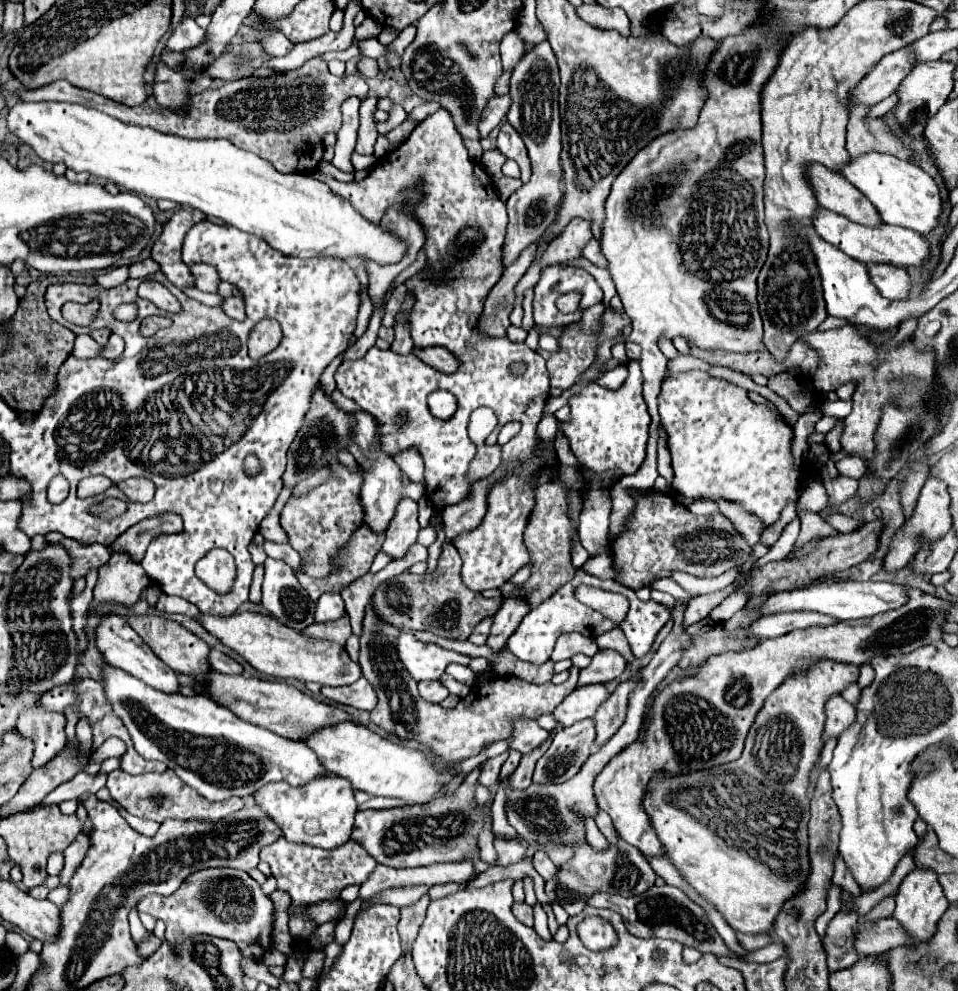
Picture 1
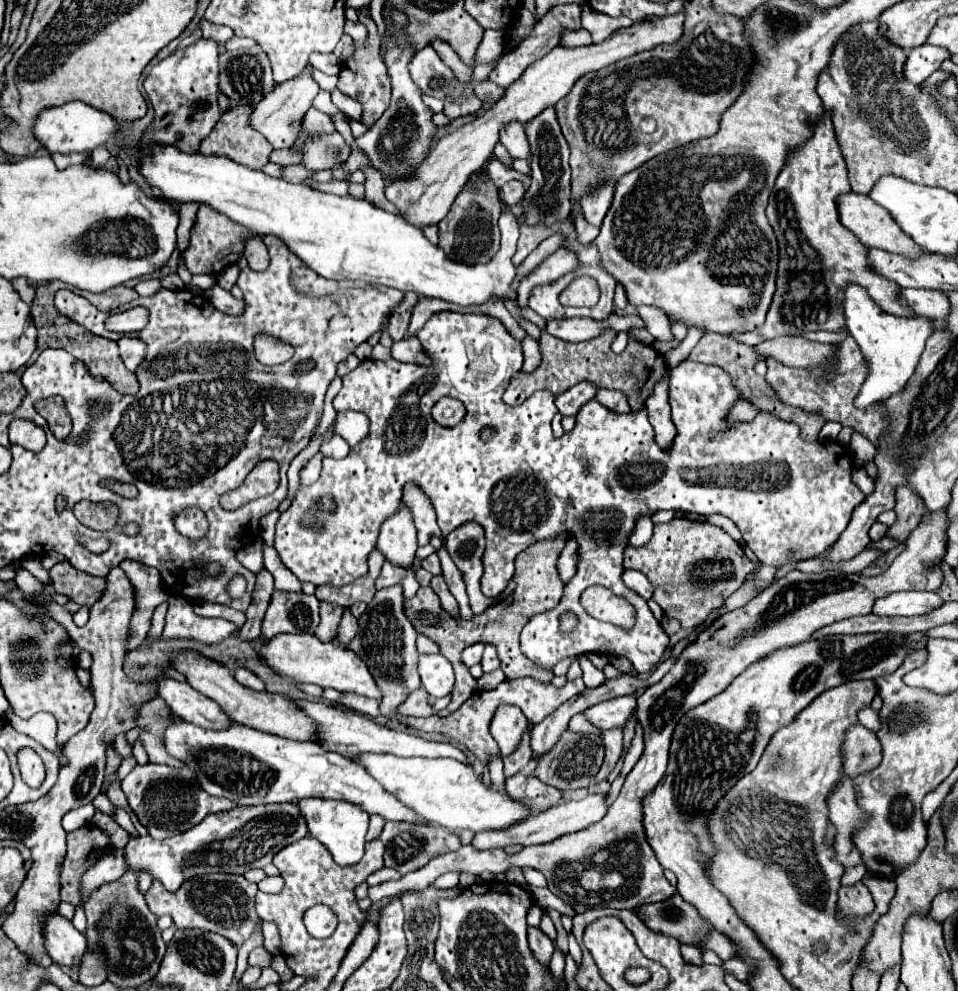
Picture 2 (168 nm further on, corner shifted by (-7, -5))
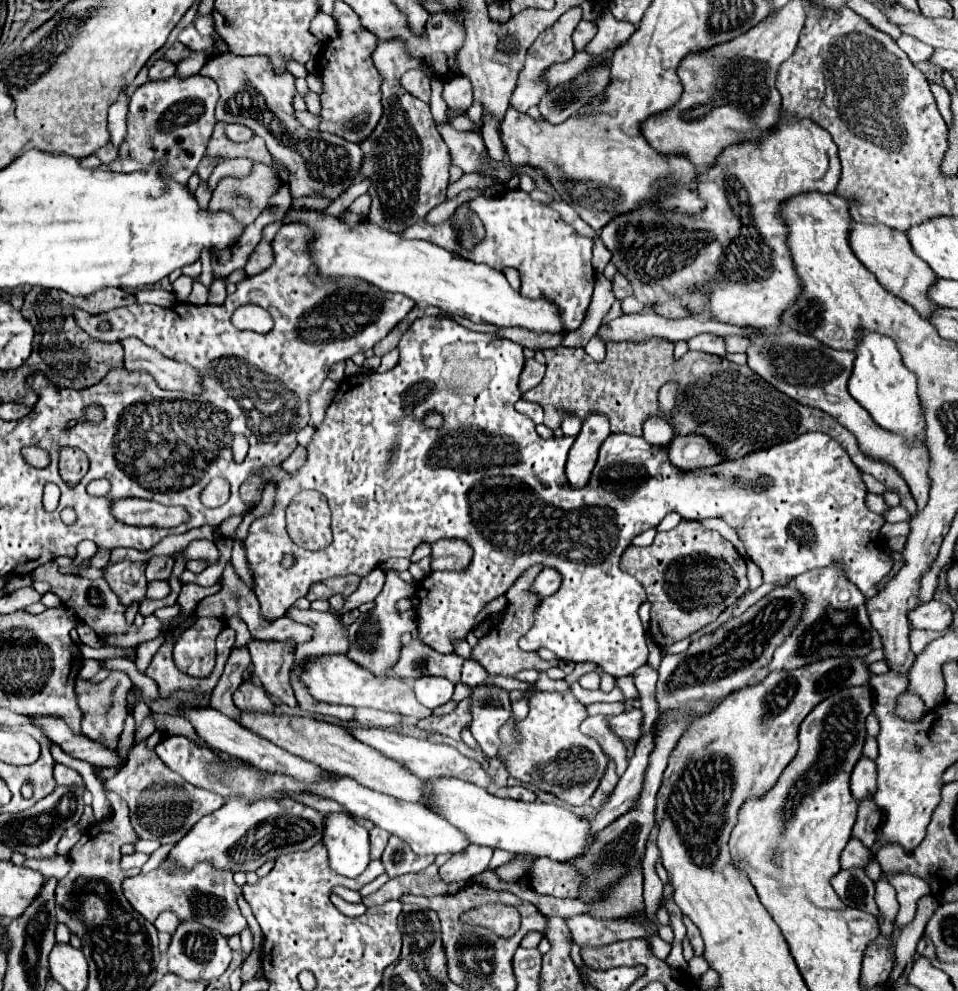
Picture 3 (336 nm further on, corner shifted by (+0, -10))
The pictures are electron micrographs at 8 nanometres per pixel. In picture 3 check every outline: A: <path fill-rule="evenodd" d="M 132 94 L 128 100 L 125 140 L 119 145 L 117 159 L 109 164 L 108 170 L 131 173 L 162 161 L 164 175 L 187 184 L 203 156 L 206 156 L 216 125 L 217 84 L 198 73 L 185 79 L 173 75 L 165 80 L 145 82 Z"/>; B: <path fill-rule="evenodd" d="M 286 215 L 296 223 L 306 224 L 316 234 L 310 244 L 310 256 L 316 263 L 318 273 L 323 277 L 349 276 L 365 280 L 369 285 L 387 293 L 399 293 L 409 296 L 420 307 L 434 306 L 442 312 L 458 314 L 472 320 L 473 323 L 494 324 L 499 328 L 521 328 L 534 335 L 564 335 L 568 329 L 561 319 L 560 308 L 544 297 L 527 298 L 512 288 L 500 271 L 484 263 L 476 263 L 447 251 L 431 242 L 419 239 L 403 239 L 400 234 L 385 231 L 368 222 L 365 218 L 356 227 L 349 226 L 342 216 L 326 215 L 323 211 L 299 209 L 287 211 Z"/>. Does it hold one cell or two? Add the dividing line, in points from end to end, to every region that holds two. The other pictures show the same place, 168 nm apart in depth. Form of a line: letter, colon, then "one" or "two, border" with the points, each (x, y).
A: one
B: one

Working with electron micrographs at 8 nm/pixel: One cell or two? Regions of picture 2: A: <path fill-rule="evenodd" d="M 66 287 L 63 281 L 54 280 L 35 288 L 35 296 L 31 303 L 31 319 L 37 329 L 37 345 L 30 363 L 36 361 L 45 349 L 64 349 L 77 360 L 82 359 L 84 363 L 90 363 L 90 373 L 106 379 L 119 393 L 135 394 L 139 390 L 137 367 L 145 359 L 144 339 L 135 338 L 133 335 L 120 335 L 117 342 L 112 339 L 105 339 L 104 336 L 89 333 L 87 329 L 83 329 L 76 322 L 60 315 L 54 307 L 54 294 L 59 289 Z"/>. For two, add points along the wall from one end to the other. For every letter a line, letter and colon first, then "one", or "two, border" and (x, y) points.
A: two, border (117, 342), (119, 357), (123, 364), (135, 373)

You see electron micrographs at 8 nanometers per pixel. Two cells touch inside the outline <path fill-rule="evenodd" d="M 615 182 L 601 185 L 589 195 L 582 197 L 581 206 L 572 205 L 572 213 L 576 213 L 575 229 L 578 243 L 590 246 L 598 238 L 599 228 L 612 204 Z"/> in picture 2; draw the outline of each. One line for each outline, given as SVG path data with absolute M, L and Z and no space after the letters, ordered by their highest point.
M615 182L601 185L589 195L582 197L581 206L583 218L593 227L600 228L603 219L612 204Z
M572 205L572 213L576 213L575 229L578 238L578 243L584 247L590 246L598 238L599 228L593 227L583 218L582 210L577 205Z

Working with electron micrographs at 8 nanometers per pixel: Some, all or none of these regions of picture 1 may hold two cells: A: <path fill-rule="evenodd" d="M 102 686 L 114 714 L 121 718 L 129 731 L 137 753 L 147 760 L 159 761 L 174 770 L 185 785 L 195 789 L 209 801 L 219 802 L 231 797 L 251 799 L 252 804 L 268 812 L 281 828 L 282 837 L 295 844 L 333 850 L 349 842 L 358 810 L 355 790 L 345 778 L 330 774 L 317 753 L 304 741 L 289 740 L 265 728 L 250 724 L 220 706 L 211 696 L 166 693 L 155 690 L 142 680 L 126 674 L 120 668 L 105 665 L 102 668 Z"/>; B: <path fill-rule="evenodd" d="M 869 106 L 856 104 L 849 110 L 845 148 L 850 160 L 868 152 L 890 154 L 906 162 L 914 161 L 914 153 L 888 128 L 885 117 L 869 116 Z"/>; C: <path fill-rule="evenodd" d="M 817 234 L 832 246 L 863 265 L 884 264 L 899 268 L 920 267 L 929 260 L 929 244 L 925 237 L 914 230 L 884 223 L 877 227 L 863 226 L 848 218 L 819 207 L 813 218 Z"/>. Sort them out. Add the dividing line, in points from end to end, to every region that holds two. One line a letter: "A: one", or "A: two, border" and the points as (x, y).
A: two, border (330, 774), (298, 786), (283, 780), (272, 781), (261, 787), (251, 798)
B: one
C: one

